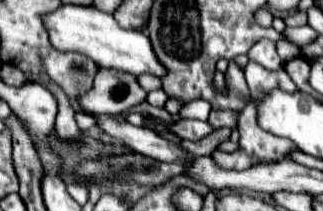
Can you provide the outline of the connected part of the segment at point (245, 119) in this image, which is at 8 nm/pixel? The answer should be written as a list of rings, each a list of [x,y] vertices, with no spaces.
[[[248,104],[240,114],[238,114],[238,130],[240,130],[240,146],[242,150],[238,152],[222,152],[214,150],[212,160],[224,168],[224,170],[248,170],[252,168],[258,160],[282,160],[286,154],[296,150],[292,142],[276,136],[264,134],[256,122],[256,108]]]

